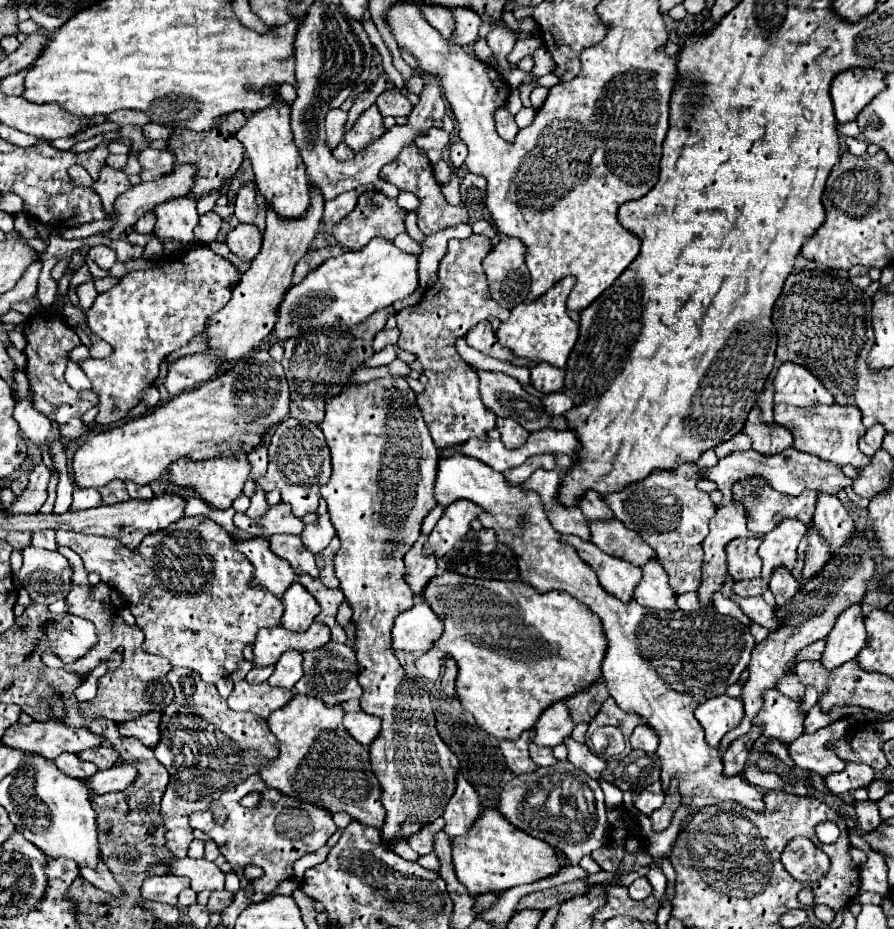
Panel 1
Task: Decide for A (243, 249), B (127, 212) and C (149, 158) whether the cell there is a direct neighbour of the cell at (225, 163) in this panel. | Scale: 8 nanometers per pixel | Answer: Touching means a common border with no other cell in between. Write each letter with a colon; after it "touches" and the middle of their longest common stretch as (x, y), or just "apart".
A: apart
B: touches (197, 171)
C: touches (173, 155)

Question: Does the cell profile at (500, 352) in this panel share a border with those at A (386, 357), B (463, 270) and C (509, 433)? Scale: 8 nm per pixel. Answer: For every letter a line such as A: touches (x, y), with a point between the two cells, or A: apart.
A: apart
B: touches (475, 324)
C: apart

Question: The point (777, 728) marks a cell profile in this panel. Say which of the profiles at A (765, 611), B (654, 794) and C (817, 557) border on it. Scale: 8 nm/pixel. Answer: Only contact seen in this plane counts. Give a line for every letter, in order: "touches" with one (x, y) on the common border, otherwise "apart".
A: apart
B: apart
C: apart

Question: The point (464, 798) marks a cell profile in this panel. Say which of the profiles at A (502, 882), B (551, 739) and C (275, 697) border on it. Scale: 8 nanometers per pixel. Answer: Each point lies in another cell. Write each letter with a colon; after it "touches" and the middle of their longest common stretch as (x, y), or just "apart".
A: touches (469, 828)
B: apart
C: apart

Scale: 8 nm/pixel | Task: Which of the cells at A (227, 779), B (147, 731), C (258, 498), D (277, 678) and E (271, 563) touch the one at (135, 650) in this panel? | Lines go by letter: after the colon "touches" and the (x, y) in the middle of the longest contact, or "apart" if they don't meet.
A: touches (171, 687)
B: touches (139, 716)
C: apart
D: apart
E: apart

